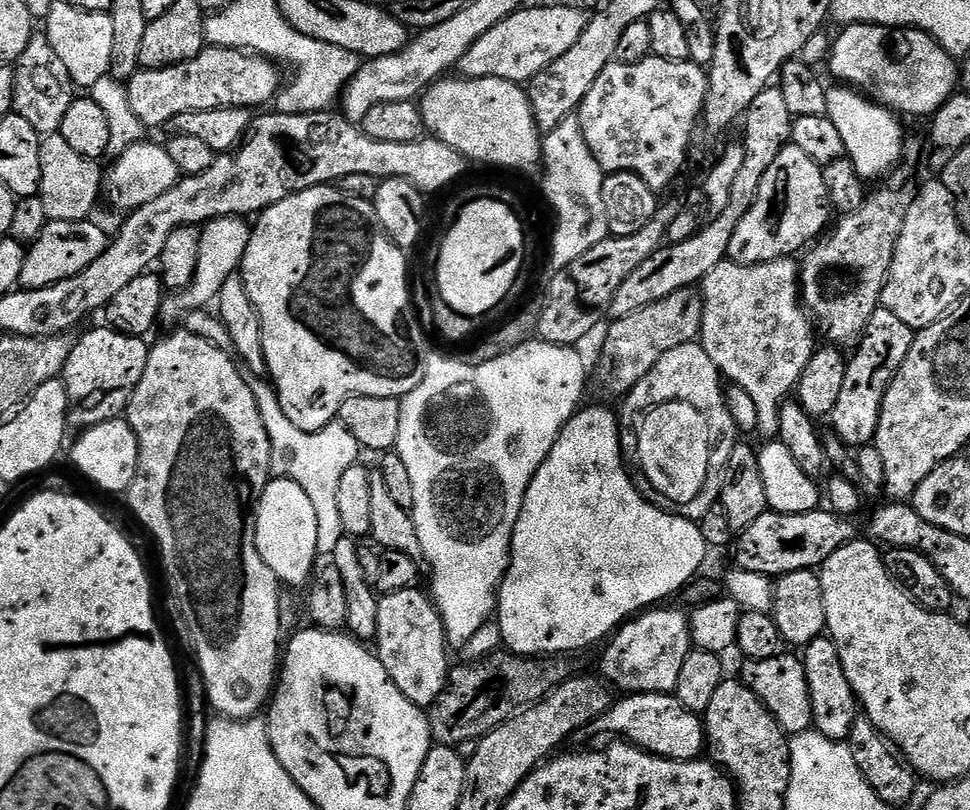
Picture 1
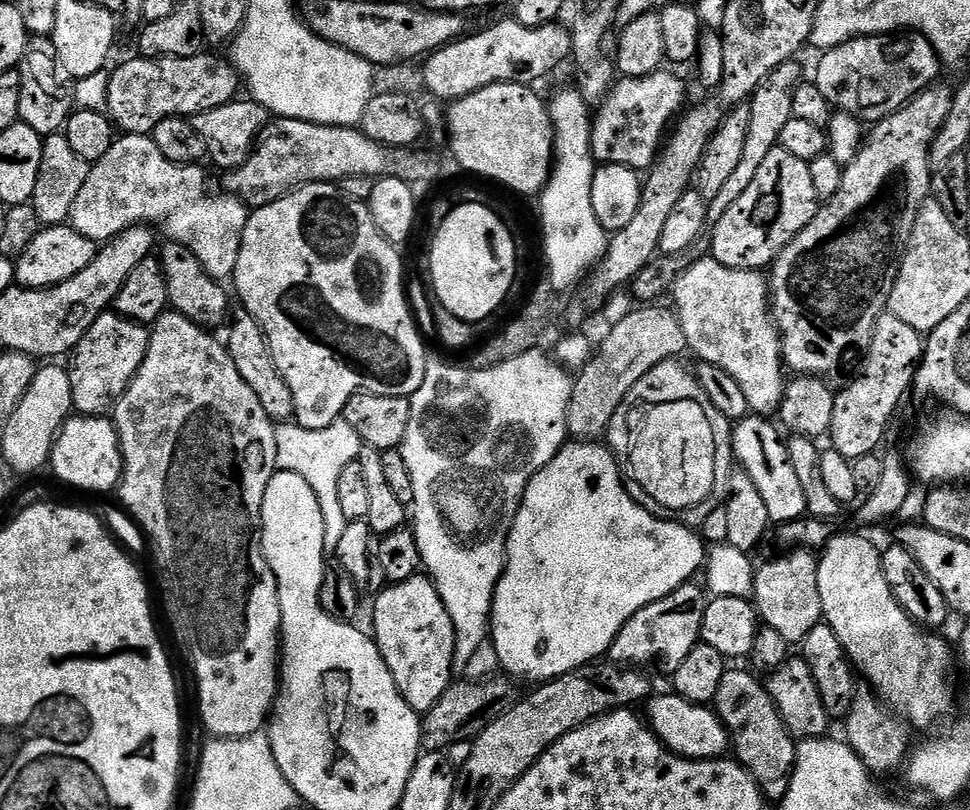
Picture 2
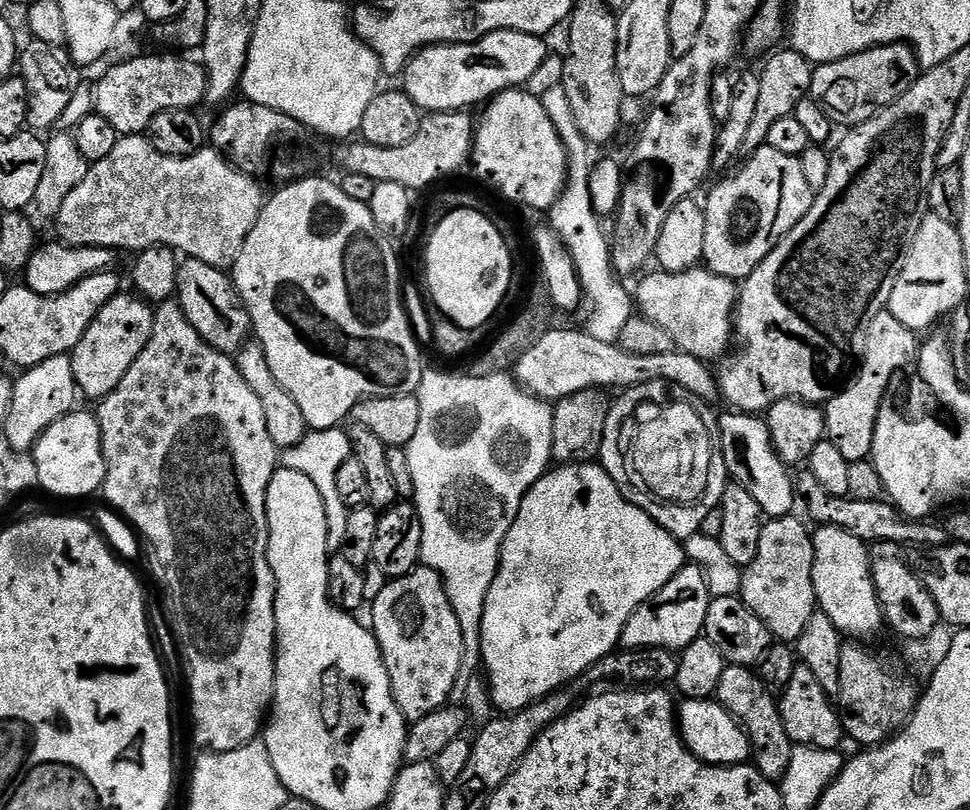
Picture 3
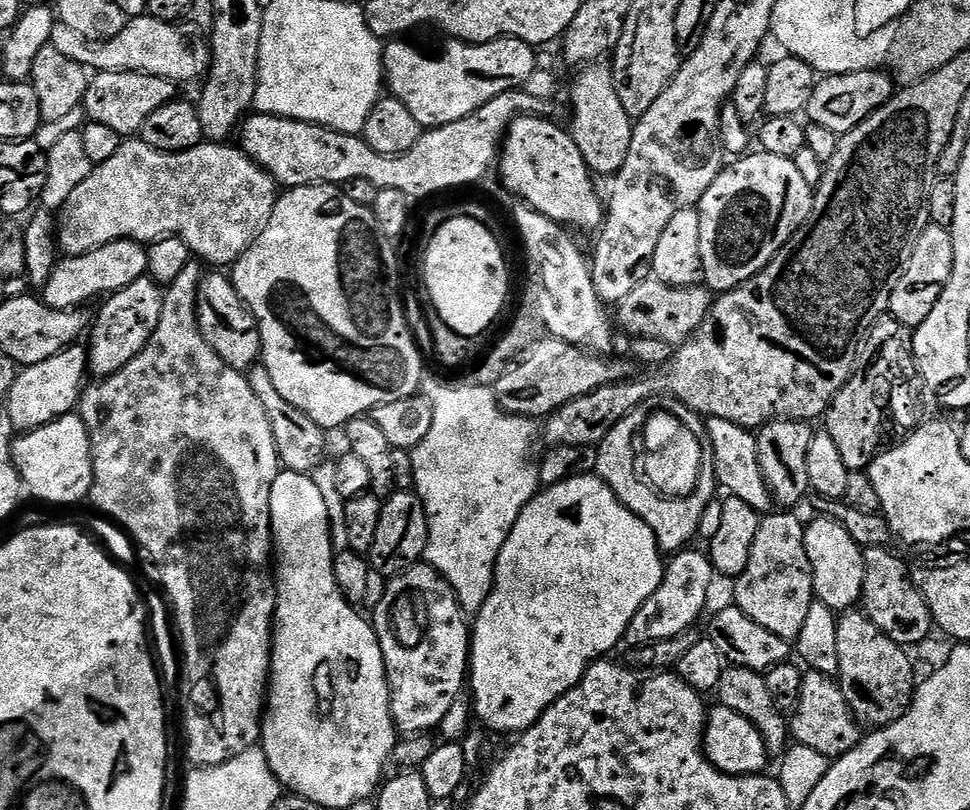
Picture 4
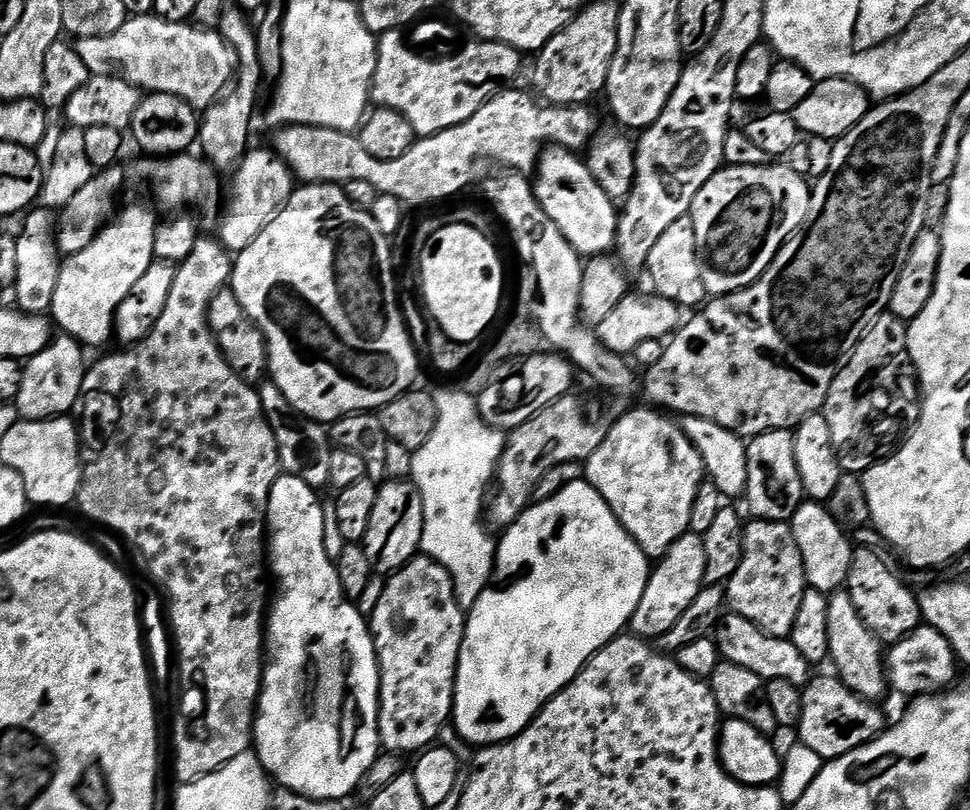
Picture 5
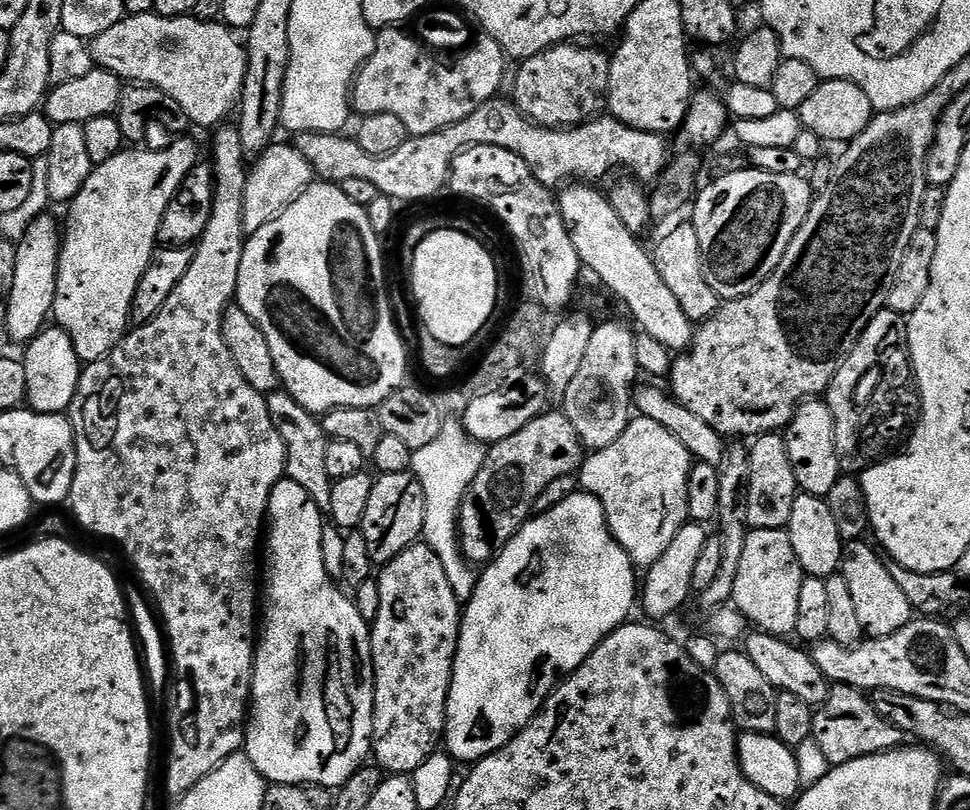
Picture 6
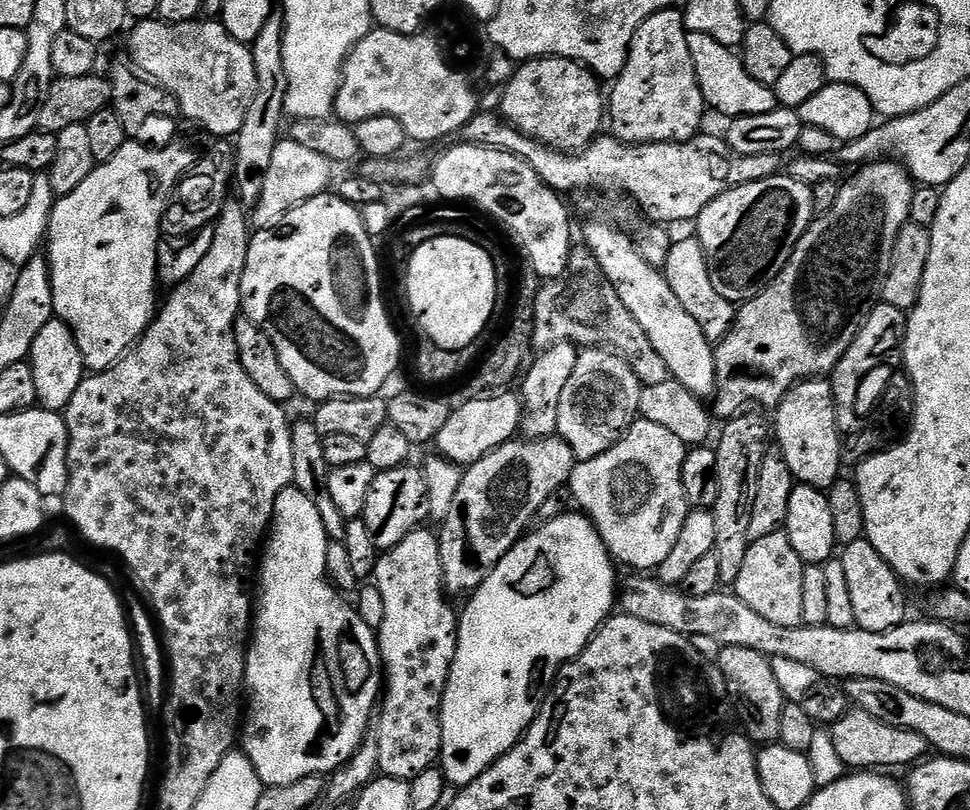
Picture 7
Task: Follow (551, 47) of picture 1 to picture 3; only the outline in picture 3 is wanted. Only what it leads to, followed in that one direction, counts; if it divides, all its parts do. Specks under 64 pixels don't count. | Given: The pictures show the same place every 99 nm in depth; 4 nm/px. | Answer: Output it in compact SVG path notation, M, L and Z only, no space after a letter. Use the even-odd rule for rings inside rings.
M495 32L473 44L434 44L420 49L404 67L402 90L425 113L472 110L475 104L483 105L507 88L527 85L527 80L543 66L548 56L544 43L541 37L534 34Z

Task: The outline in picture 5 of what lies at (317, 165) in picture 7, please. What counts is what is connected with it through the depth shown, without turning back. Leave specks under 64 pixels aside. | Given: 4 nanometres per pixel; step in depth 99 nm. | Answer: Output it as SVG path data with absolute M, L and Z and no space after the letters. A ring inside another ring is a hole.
M253 147L234 172L236 177L232 180L232 193L228 196L228 205L224 208L218 231L220 243L233 254L246 250L246 246L250 246L250 242L254 242L254 238L266 230L266 226L279 214L294 191L292 171L275 152L264 148Z

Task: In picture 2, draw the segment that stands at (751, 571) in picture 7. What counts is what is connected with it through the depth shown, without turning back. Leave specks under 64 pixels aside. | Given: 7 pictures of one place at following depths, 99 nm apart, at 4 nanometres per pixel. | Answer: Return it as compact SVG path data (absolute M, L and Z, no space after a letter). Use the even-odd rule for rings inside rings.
M794 548L780 555L784 556L756 568L751 599L757 617L770 630L778 630L788 645L800 646L803 645L806 634L810 634L810 630L814 630L814 626L824 620L822 594L818 594L820 562L817 553L807 548Z

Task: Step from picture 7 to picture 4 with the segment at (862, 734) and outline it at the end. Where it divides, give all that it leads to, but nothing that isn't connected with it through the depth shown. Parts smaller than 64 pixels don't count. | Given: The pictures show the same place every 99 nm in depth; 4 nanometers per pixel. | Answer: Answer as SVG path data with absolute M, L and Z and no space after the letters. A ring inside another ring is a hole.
M811 670L805 671L802 694L796 703L795 712L790 716L790 736L795 743L810 746L810 750L818 750L818 754L829 758L845 756L860 744L862 725L856 720L839 683L833 677Z

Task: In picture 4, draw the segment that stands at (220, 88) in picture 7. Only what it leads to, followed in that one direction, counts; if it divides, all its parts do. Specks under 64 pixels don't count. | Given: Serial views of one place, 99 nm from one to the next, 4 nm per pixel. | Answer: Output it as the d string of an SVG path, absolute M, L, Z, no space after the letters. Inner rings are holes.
M147 14L133 16L116 36L114 41L116 52L95 52L92 49L95 47L90 46L89 40L82 38L82 34L77 34L71 26L57 22L52 31L52 45L54 50L59 50L65 58L71 58L93 73L141 72L158 78L166 78L177 86L183 86L191 80L199 81L202 74L207 73L210 52L207 47L195 52L191 42L178 29L176 24L167 24Z

